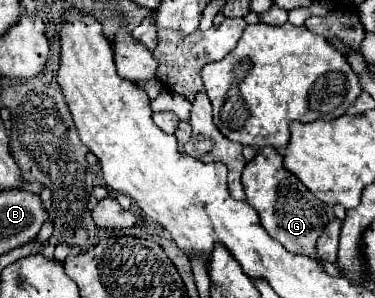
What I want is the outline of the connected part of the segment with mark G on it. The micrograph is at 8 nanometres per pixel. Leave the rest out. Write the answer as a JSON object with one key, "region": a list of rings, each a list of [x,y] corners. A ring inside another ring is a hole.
{"region":[[[263,148],[255,160],[243,170],[243,190],[247,202],[259,212],[261,224],[271,238],[281,242],[285,250],[317,258],[317,238],[329,224],[327,208],[319,202],[291,172],[283,168],[283,158],[275,148]]]}

